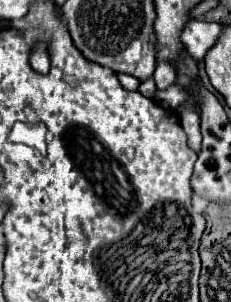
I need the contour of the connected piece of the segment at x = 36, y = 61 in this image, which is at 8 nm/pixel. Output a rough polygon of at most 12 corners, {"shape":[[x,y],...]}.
{"shape":[[45,42],[31,50],[31,68],[47,74],[51,60]]}

